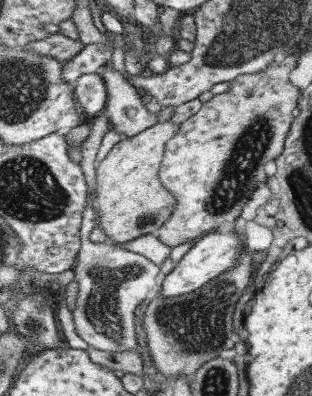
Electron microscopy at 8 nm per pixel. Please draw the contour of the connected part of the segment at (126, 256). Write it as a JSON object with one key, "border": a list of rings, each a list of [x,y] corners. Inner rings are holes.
{"border":[[[88,188],[87,204],[83,211],[81,223],[81,249],[78,263],[74,271],[74,279],[78,280],[78,297],[76,307],[72,311],[72,319],[76,333],[89,346],[104,351],[136,350],[136,332],[134,332],[134,312],[148,297],[148,293],[158,287],[158,275],[161,267],[149,261],[144,255],[126,251],[112,241],[92,243],[89,236],[94,229],[97,217],[92,208],[92,194]],[[92,333],[92,335],[86,335]]]}

